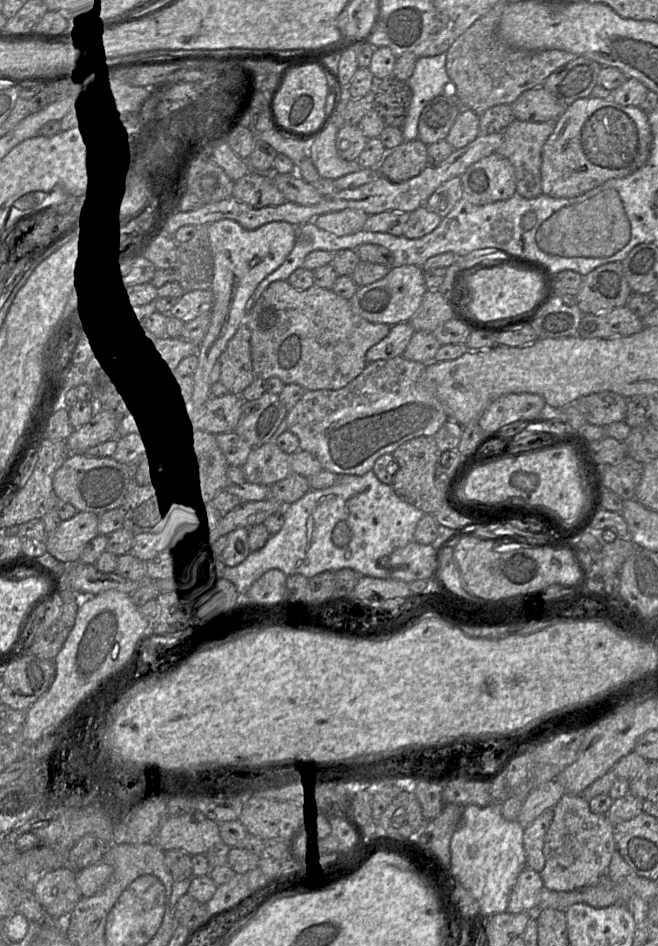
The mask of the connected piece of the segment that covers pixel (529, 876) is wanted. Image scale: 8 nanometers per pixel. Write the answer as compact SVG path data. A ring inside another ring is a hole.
M526 867L519 874L510 893L506 912L511 914L535 913L538 910L540 892L543 887L540 873Z

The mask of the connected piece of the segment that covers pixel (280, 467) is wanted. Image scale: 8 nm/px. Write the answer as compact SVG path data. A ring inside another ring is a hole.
M266 443L250 452L241 467L245 479L260 486L272 486L291 474L290 457L275 443Z

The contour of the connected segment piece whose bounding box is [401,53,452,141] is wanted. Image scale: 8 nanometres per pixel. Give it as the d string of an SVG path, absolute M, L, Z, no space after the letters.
M446 53L418 57L406 82L412 91L407 116L401 126L404 141L417 138L417 125L425 104L440 94L452 96L452 82L446 72Z

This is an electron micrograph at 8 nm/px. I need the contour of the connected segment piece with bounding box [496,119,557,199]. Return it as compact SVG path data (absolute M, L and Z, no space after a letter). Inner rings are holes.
M515 119L503 131L503 142L496 152L507 158L514 166L516 191L525 198L531 199L543 194L541 177L542 150L545 142L555 129L556 121L528 122Z

